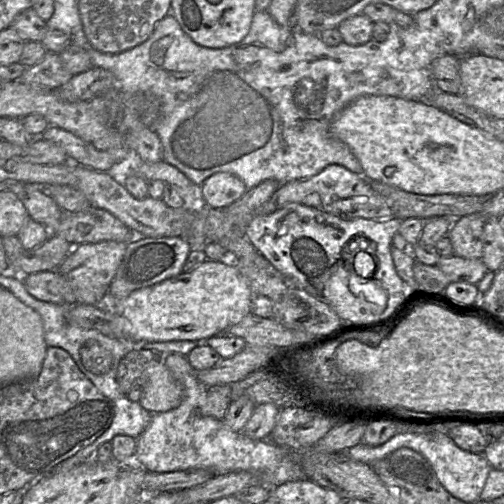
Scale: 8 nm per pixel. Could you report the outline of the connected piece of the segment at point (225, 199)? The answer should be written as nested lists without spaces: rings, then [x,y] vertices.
[[[218,172],[209,176],[201,185],[205,206],[220,208],[229,206],[248,190],[245,183],[228,172]]]

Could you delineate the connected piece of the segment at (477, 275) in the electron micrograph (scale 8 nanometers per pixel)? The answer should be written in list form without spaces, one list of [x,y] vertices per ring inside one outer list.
[[[441,256],[436,264],[453,282],[467,282],[476,285],[488,271],[481,259],[466,259],[459,256]]]

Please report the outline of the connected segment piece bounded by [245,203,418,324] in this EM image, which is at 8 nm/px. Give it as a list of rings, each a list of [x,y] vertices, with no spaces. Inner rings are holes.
[[[289,203],[269,215],[261,215],[255,217],[247,227],[245,237],[265,258],[267,258],[273,264],[273,266],[281,274],[283,274],[286,278],[292,280],[295,283],[295,285],[293,286],[304,289],[310,295],[329,305],[337,313],[341,320],[343,320],[343,322],[350,322],[355,324],[369,324],[376,320],[383,319],[385,317],[392,317],[393,315],[395,315],[397,311],[407,301],[413,298],[415,293],[418,291],[418,289],[413,289],[408,292],[408,286],[405,285],[405,283],[397,274],[391,254],[393,236],[397,233],[403,220],[405,219],[399,219],[395,217],[391,217],[388,219],[343,219],[333,214],[326,213],[316,208],[306,206],[300,203]],[[361,251],[368,252],[374,257],[375,271],[371,277],[362,277],[354,269],[354,258],[356,254]]]

